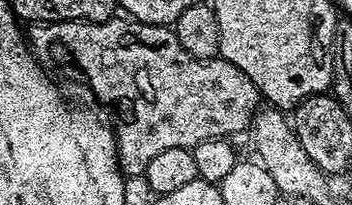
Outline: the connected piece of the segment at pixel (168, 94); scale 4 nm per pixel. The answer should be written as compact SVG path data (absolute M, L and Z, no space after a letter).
M112 18L101 24L88 24L82 20L62 20L56 24L35 22L29 28L29 44L42 54L47 44L56 40L67 47L77 67L83 71L91 92L103 104L115 104L119 111L119 125L114 125L115 146L119 154L119 170L124 177L142 177L149 162L165 150L196 148L209 138L231 138L234 132L246 133L256 112L261 107L257 86L241 69L228 60L198 60L189 55L177 42L174 31L161 24L143 24L130 18Z

